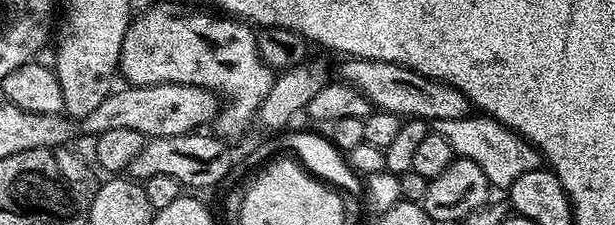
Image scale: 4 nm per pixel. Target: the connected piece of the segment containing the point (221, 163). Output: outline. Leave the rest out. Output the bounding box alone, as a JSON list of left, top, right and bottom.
[127,131,233,189]

